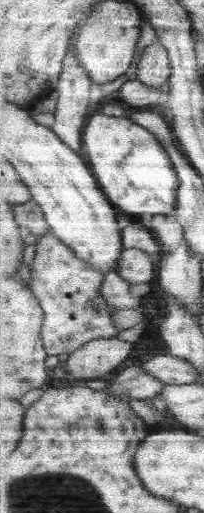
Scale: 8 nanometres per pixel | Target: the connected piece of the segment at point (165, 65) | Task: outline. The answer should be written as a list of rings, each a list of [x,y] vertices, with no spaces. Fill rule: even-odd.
[[[160,41],[147,47],[140,61],[137,70],[139,81],[160,88],[170,82],[173,64],[168,49]]]

